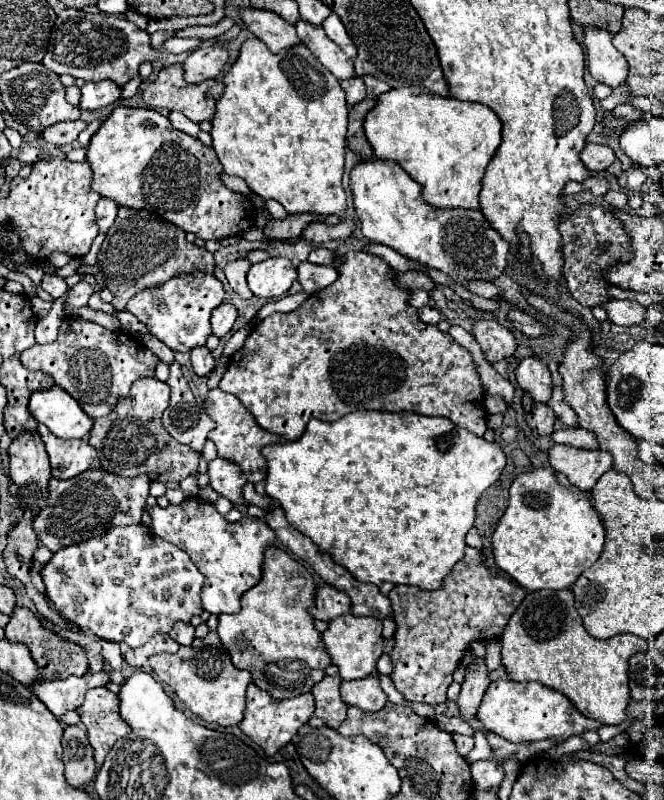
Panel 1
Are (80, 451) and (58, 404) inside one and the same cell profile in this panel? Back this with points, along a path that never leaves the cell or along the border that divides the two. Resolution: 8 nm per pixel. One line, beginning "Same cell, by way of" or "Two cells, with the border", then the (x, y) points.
Two cells, with the border (40, 423), (47, 426), (59, 438), (87, 439)

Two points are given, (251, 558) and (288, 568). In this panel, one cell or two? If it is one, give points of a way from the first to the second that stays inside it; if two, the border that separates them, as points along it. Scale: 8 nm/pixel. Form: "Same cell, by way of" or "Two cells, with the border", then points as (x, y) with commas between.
Two cells, with the border (239, 612), (243, 594), (253, 588), (253, 586), (256, 586), (263, 577), (263, 564), (267, 548), (281, 546)

